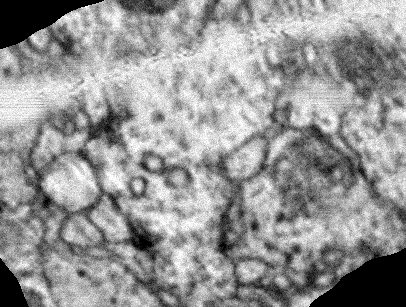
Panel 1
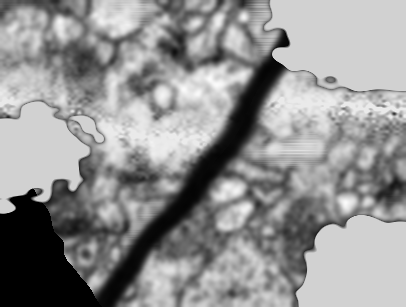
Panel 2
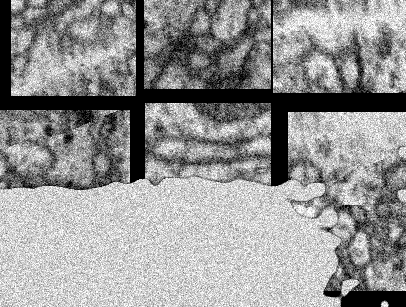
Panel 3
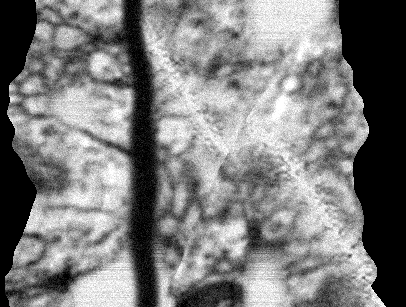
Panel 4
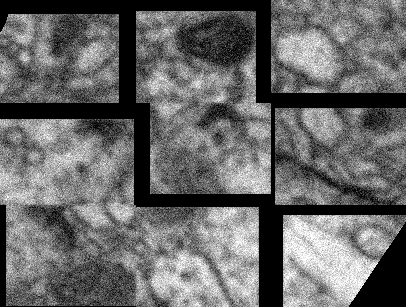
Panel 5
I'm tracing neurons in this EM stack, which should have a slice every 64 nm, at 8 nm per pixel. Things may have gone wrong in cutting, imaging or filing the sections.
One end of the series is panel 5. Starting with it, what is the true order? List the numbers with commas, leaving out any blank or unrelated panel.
5, 4, 2, 1, 3

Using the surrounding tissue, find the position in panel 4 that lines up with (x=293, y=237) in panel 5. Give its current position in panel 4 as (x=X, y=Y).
(x=95, y=206)

